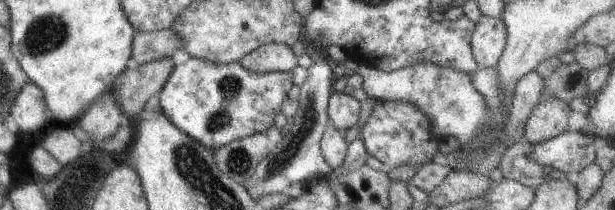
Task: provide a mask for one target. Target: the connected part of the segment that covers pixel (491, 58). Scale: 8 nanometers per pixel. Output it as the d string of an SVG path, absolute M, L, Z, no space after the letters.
M482 16L475 23L471 48L474 60L480 68L496 67L505 50L507 37L506 26L501 18Z

